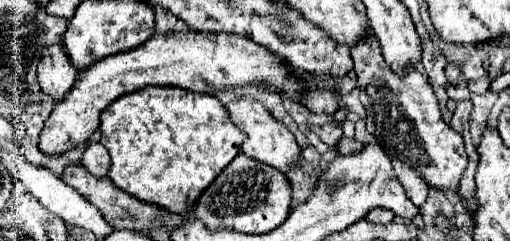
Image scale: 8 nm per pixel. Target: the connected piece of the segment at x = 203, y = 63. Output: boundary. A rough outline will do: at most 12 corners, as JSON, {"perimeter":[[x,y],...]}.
{"perimeter":[[226,32],[154,34],[78,74],[40,134],[60,156],[148,84],[304,96],[274,52]]}

